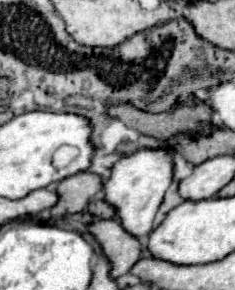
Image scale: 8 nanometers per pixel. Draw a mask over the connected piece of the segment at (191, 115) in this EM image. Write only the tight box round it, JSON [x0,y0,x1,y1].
[108,102,212,140]

